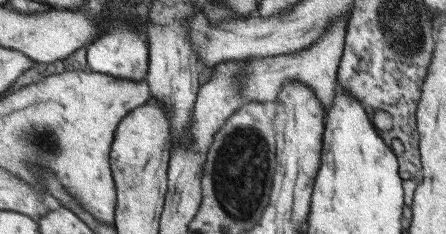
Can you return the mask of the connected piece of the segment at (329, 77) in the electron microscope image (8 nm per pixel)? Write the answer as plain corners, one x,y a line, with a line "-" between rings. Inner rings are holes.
337,18
337,21
331,22
325,28
325,32
321,32
321,38
317,38
316,43
313,43
305,51
300,50
293,54
253,58
247,61
244,75
242,75
241,96
249,102
272,104
283,84
299,81
315,92
316,98
323,104
326,112
326,109
333,104
335,87
338,87
336,70
342,55
346,23
347,19
345,18

